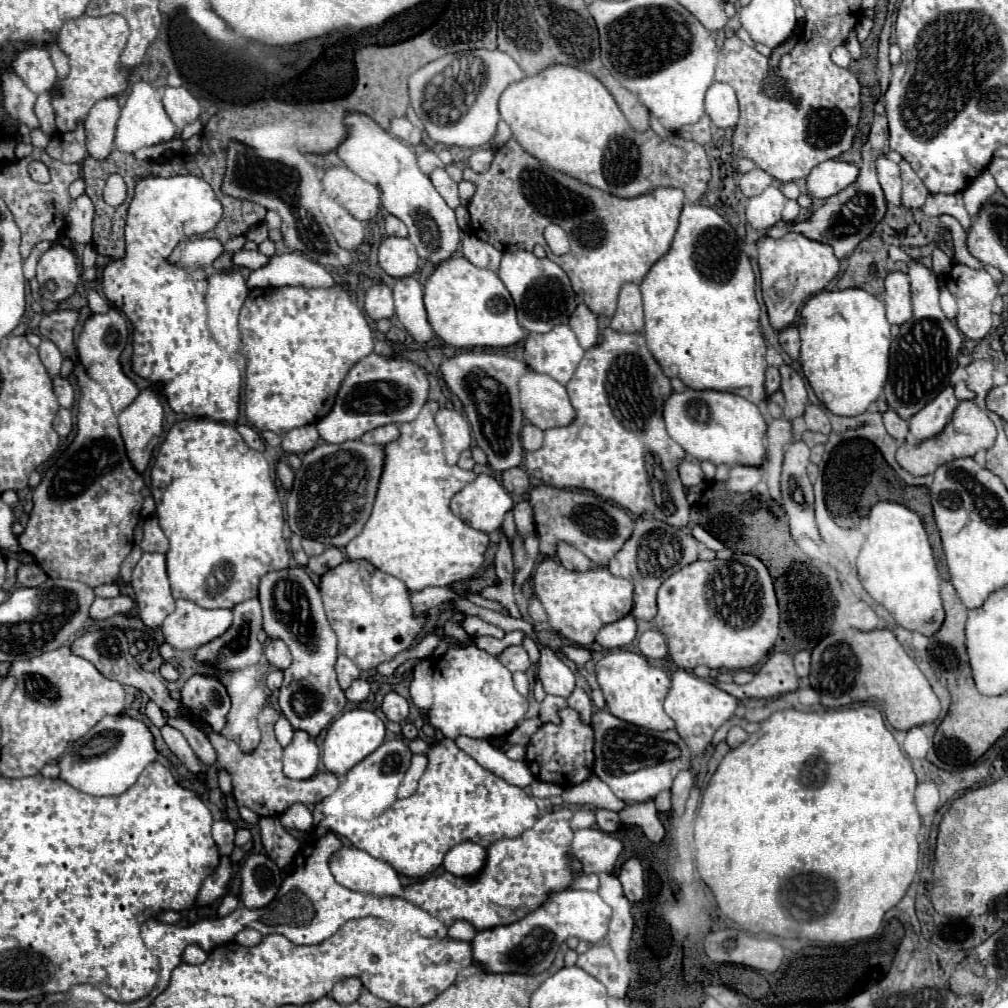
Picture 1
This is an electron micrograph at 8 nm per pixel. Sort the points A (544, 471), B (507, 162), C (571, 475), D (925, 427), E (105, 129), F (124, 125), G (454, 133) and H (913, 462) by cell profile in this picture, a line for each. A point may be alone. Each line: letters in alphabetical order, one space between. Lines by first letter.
A C
B
D
E
F
G
H

